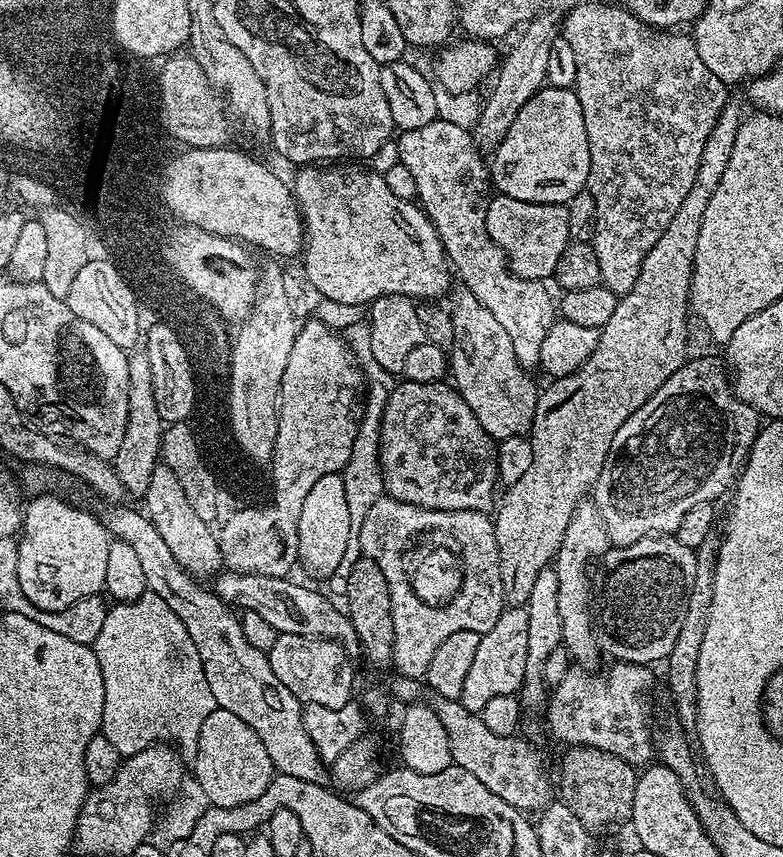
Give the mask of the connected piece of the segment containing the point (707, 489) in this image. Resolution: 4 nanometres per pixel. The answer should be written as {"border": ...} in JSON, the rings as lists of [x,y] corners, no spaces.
{"border":[[[700,356],[697,360],[695,358],[685,360],[684,365],[674,374],[670,374],[670,378],[666,378],[666,382],[662,382],[662,386],[658,386],[658,390],[642,407],[634,410],[634,414],[630,414],[630,418],[626,418],[626,422],[622,422],[622,430],[618,430],[618,434],[614,434],[614,442],[610,442],[610,454],[602,466],[602,474],[598,474],[594,489],[596,509],[598,514],[602,514],[606,534],[613,545],[633,544],[647,536],[675,534],[678,530],[678,522],[682,522],[684,515],[693,506],[698,506],[698,502],[719,501],[719,496],[724,491],[727,493],[733,487],[738,476],[738,469],[741,467],[742,462],[748,459],[748,451],[752,449],[752,444],[761,430],[762,417],[745,400],[736,396],[735,391],[730,387],[729,373],[721,361],[720,364],[716,360],[711,360],[708,356]]]}

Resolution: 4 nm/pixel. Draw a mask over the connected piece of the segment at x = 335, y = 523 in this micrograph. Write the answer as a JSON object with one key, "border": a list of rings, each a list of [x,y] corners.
{"border":[[[339,473],[323,475],[314,482],[302,504],[298,518],[299,563],[314,576],[324,578],[332,575],[345,563],[345,552],[350,534],[350,515],[344,493],[344,484]]]}

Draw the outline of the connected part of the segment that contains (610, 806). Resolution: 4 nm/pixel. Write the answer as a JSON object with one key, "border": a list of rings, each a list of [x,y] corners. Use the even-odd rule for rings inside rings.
{"border":[[[581,744],[571,745],[568,752],[560,760],[560,780],[558,776],[558,796],[574,815],[582,826],[586,826],[589,833],[597,834],[607,824],[620,824],[631,821],[632,807],[634,806],[634,786],[636,785],[637,769],[626,763],[622,758],[614,754],[606,754],[606,750],[598,750],[594,746],[582,746]]]}

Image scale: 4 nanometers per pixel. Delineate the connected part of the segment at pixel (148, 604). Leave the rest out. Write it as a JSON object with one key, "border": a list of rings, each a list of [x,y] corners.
{"border":[[[149,591],[143,592],[137,600],[131,600],[125,604],[113,603],[106,614],[106,622],[102,622],[102,631],[98,633],[94,647],[98,662],[102,666],[102,686],[104,687],[100,732],[106,738],[110,738],[114,750],[118,750],[118,754],[123,758],[138,754],[138,750],[146,750],[151,744],[174,742],[181,757],[185,761],[192,762],[196,758],[196,752],[199,749],[202,722],[205,722],[210,713],[217,707],[214,702],[214,694],[210,694],[210,682],[206,682],[206,670],[202,670],[202,658],[198,658],[198,650],[194,650],[194,642],[190,642],[190,634],[186,634],[186,626],[182,626],[178,614],[174,614],[174,610],[170,610],[170,606],[166,606],[166,602],[162,602],[162,598],[158,598],[158,594]]]}

